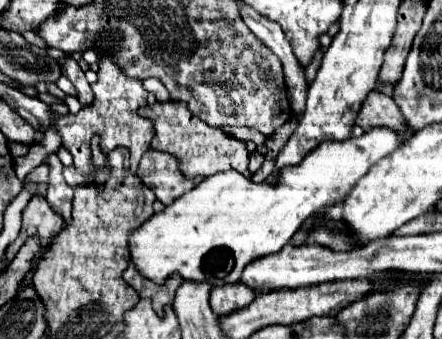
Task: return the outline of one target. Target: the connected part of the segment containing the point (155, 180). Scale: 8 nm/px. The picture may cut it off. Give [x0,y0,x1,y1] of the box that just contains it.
[137,150,193,206]

